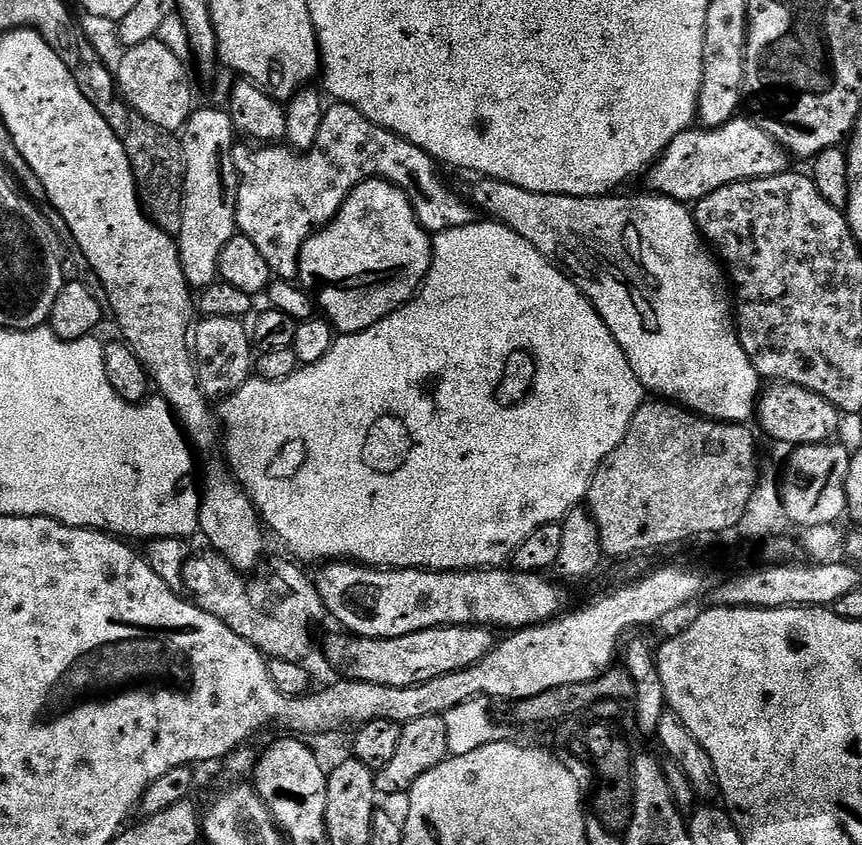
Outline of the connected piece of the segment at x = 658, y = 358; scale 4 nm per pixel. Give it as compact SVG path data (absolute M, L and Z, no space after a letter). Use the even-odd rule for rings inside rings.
M480 178L472 188L471 203L477 209L489 212L493 221L504 224L510 230L522 234L550 261L555 268L560 269L568 281L573 284L583 296L592 304L593 310L606 322L610 334L614 334L618 346L626 354L630 362L630 370L638 378L638 382L653 397L663 398L665 401L678 404L681 408L704 416L708 420L723 420L726 424L744 424L748 419L755 417L758 412L758 397L762 392L762 378L757 374L756 368L750 362L746 350L740 341L738 325L734 315L734 300L730 295L730 284L726 279L725 269L721 261L710 251L701 231L696 226L696 217L679 200L672 200L668 196L647 194L648 196L620 196L609 194L607 196L561 196L559 191L553 190L550 194L538 194L530 190L522 190L513 184L501 180Z

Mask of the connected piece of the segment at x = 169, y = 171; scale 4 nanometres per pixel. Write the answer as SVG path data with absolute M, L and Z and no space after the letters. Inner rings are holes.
M129 111L128 133L123 133L124 149L130 158L132 173L136 186L140 189L140 202L148 213L153 224L169 234L178 234L182 230L182 214L184 213L184 153L177 141L157 124L151 124L142 114Z

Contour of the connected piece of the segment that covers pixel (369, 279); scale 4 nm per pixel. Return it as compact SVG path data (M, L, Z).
M367 180L348 195L335 218L302 246L298 284L311 293L315 307L325 312L323 315L337 333L361 332L374 322L382 322L421 291L430 270L432 242L433 237L418 222L412 199L397 184Z

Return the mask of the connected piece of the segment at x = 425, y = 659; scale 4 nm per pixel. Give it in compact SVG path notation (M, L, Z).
M463 624L462 626L442 626L441 628L431 628L430 630L422 630L414 634L406 634L398 638L386 638L385 640L371 640L365 636L353 636L348 634L340 634L344 636L332 636L324 644L324 656L336 668L341 668L344 671L343 675L350 680L361 680L362 682L370 682L374 686L418 686L422 682L430 682L434 678L442 678L442 674L454 674L458 670L466 670L470 666L474 666L474 662L482 662L482 658L486 658L486 654L490 654L490 650L495 648L498 640L493 629L490 628L474 628L470 624Z

